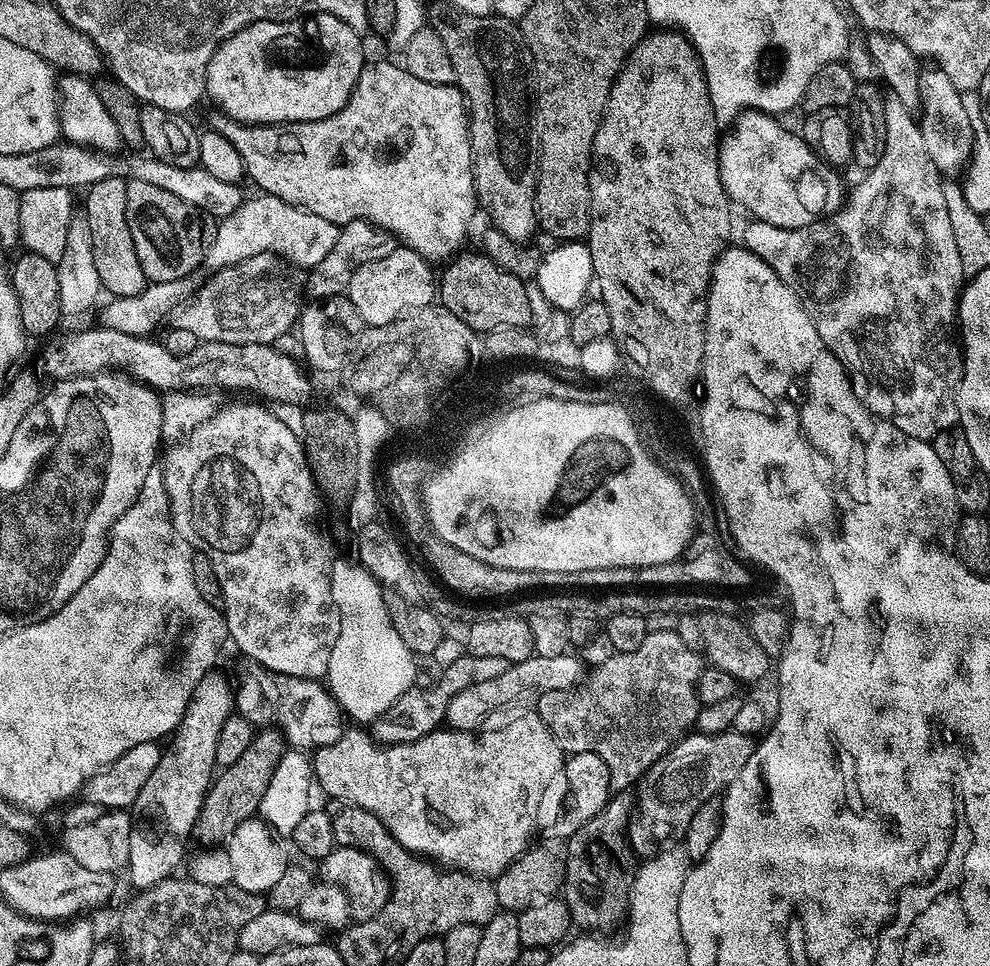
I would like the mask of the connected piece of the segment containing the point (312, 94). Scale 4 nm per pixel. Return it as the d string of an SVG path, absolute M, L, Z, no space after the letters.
M317 12L303 22L299 19L254 22L226 38L226 42L218 46L214 58L210 58L207 99L212 99L223 115L241 124L301 124L307 120L321 120L346 106L358 82L366 63L360 40L346 22L325 12Z

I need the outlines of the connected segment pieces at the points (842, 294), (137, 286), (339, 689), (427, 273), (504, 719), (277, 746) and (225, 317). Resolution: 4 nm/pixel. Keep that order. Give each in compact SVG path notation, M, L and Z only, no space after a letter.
M893 99L885 107L886 114L886 146L878 166L867 169L863 173L864 180L856 184L852 194L847 195L846 203L839 211L816 220L813 224L804 225L798 229L780 229L778 226L768 225L764 221L753 219L749 228L744 232L743 247L749 248L758 258L794 290L794 294L804 303L804 309L810 314L814 326L818 330L818 338L832 351L840 363L850 373L854 394L864 402L864 407L879 420L888 420L902 434L910 434L910 438L931 441L942 430L957 427L958 406L955 399L949 398L955 393L960 384L960 376L964 372L964 353L959 339L954 338L958 328L958 305L960 294L966 283L966 275L958 256L957 243L954 240L953 227L950 226L949 211L946 210L945 195L942 194L942 174L934 166L930 154L926 151L926 141L922 138L917 117L913 109L902 106L902 102Z
M102 178L102 182L94 182L86 189L88 197L84 200L90 242L94 242L94 267L98 269L101 289L112 298L133 296L146 287L138 254L134 254L134 238L130 238L130 226L126 222L127 185L128 181L122 178Z
M333 559L330 570L330 594L340 612L340 633L330 654L326 687L341 709L356 719L353 721L371 722L417 683L418 660L394 630L393 613L384 601L385 589L363 564L352 560Z
M397 246L390 254L386 254L386 258L377 258L375 262L366 262L366 266L358 266L358 270L354 270L354 278L350 278L350 286L348 287L346 297L349 302L353 304L354 310L358 312L363 323L370 327L386 326L387 323L394 322L395 319L404 317L408 310L417 309L418 306L426 306L433 303L438 296L438 276L434 271L432 273L433 265L429 261L424 260L417 254L414 249L407 246Z
M534 654L529 660L509 666L506 674L490 678L490 682L474 682L474 686L466 686L466 690L456 694L450 702L447 727L457 732L489 732L510 726L514 718L522 718L533 711L547 692L572 690L585 679L585 665L577 657L576 661L574 656L546 658Z
M275 731L272 732L264 732L261 736L259 733L249 749L242 754L242 758L229 768L223 769L213 779L211 788L204 796L200 813L194 817L193 824L196 825L192 828L197 842L205 844L205 849L212 850L217 846L227 845L234 830L259 813L266 786L286 751L285 741Z
M267 252L229 268L217 268L209 276L212 277L168 315L166 320L171 327L190 330L200 342L270 345L297 327L306 305L306 276L289 260Z

